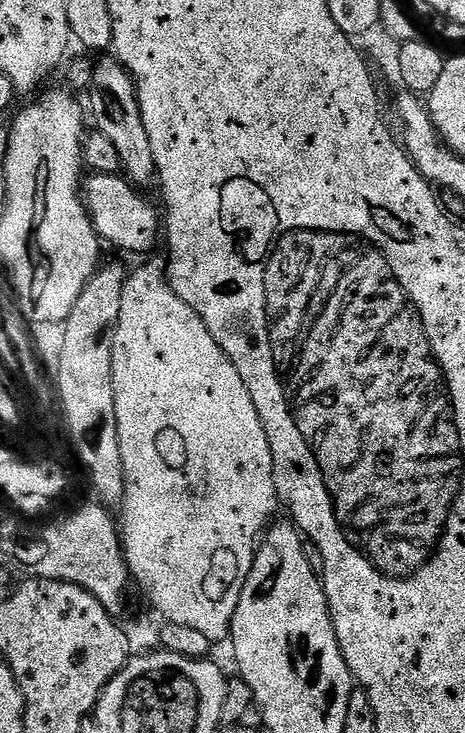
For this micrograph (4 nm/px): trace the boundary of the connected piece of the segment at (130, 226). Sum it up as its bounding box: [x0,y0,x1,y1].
[82,174,162,252]

